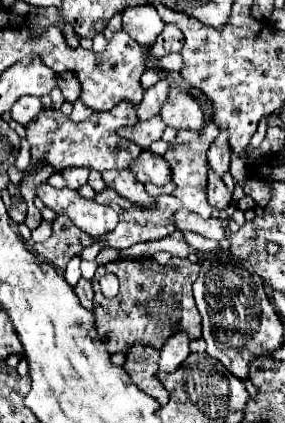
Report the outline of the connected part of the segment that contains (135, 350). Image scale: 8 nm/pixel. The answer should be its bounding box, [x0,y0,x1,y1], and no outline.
[123,344,169,406]

